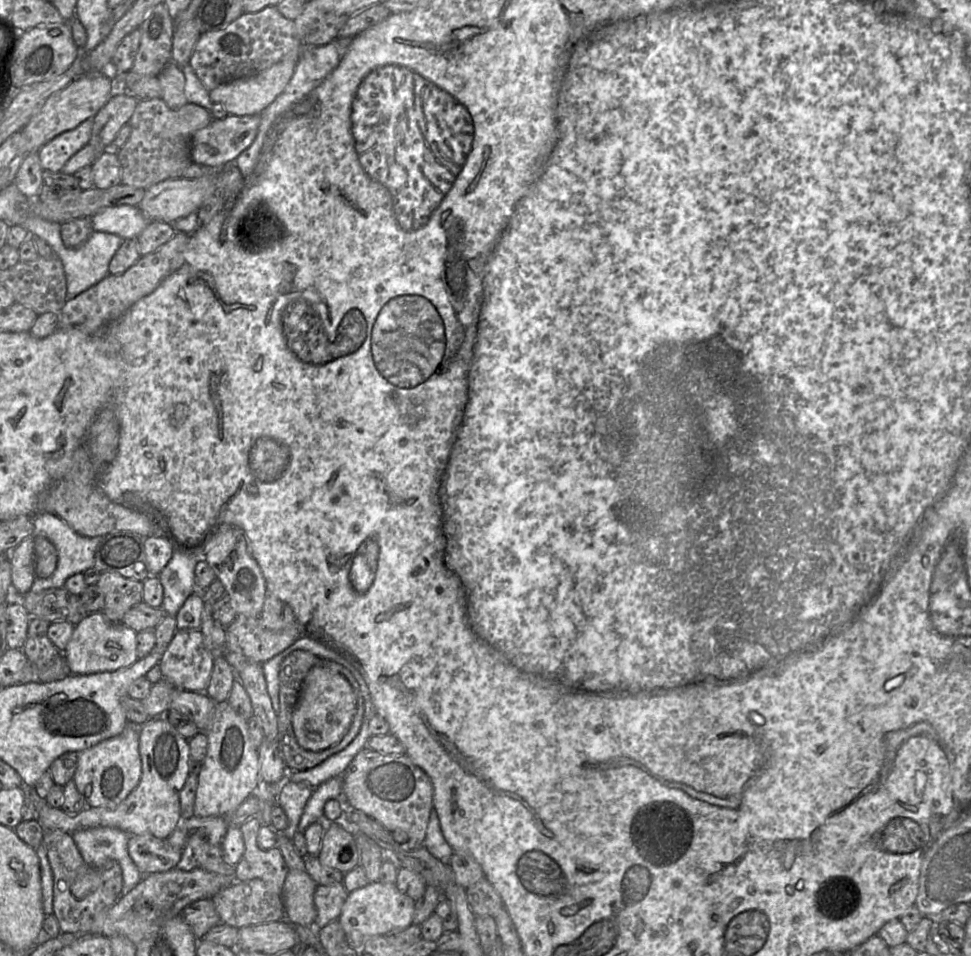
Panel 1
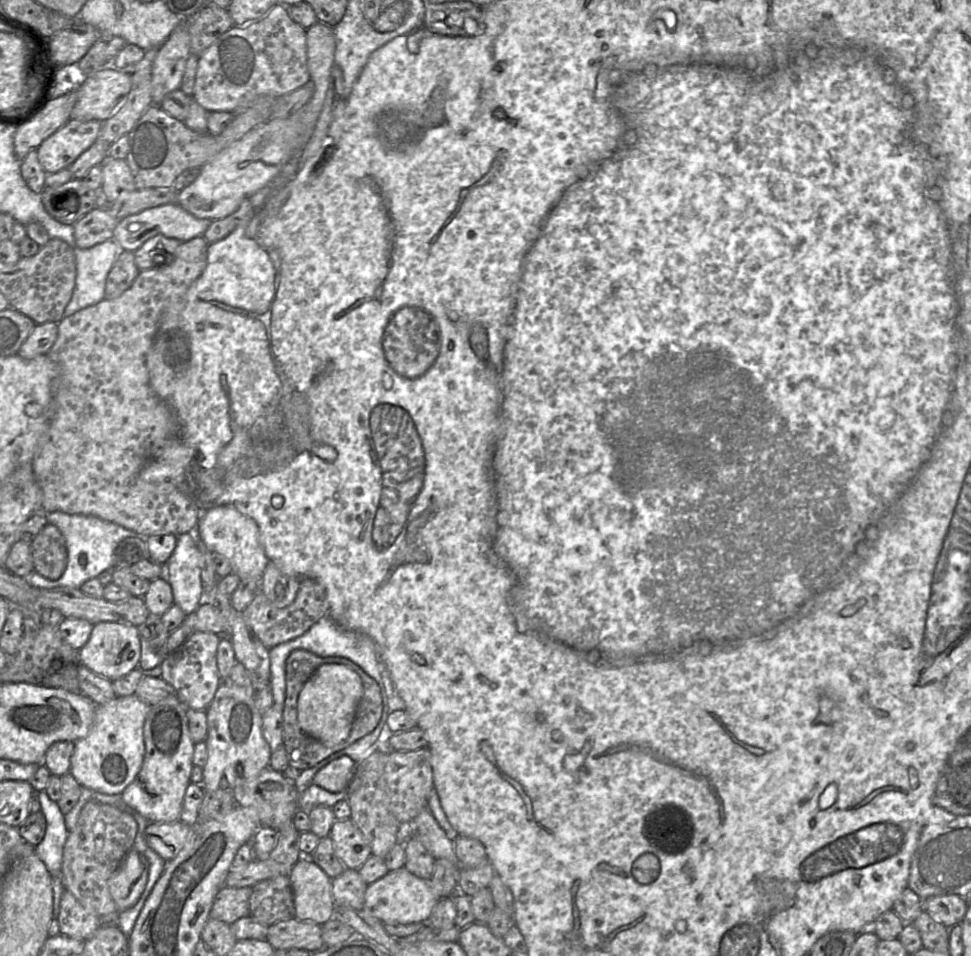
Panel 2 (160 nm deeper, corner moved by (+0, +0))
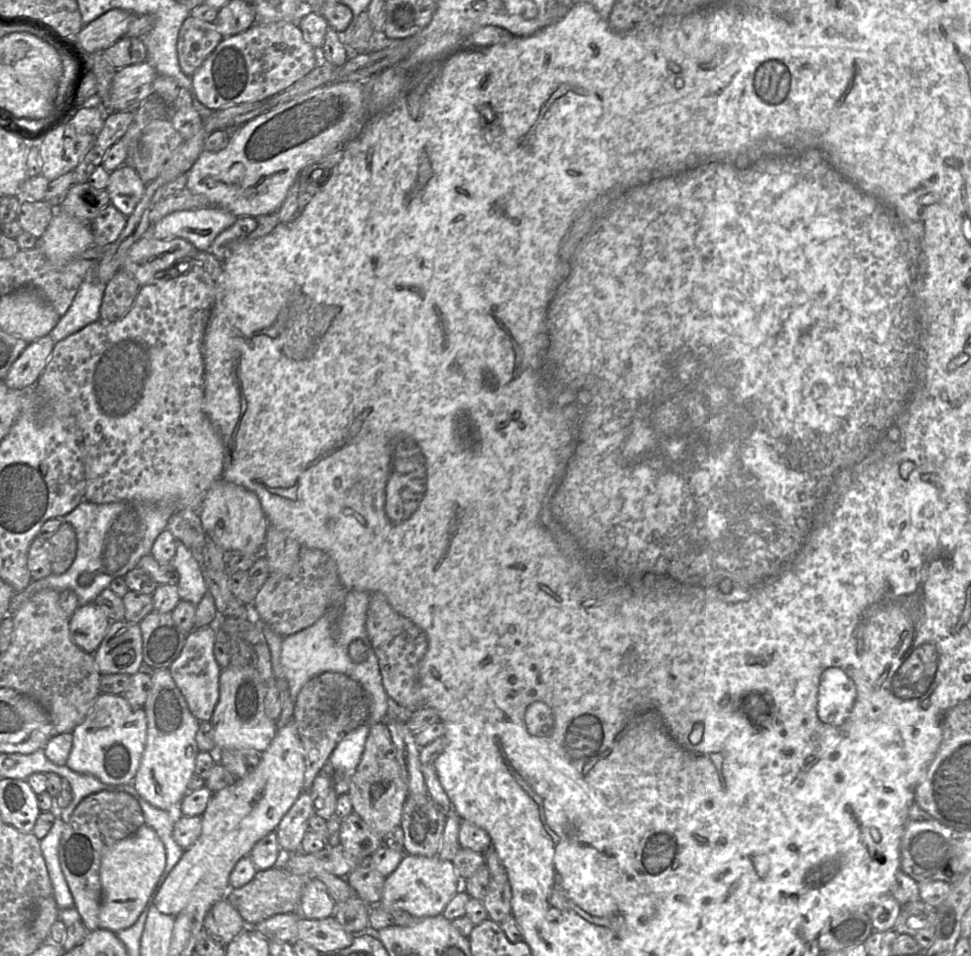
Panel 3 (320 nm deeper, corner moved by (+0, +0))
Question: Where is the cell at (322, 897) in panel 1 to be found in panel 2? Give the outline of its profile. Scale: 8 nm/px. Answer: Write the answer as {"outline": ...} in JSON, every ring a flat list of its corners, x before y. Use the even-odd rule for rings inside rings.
{"outline":[[346,868,342,874,331,881,336,908,363,909,367,887,368,884,364,882,357,869]]}

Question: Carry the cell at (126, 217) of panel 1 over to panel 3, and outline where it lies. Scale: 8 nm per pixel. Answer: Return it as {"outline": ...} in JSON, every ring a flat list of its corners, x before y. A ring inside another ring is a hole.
{"outline":[[219,207,180,210,152,223,146,235,157,239,182,238,197,250,210,251,213,240,236,220,233,213]]}

